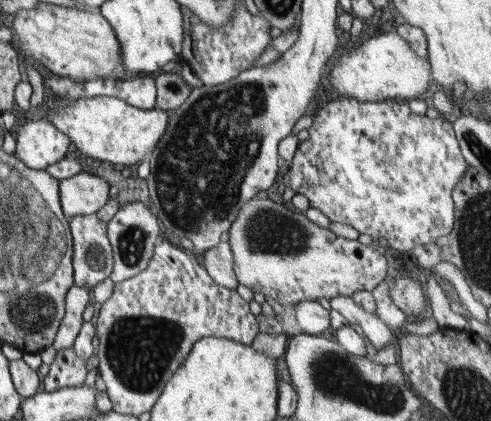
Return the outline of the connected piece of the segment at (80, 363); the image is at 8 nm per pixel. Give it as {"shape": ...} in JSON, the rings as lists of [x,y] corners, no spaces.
{"shape":[[[70,347],[57,351],[49,366],[50,372],[41,380],[42,390],[55,392],[62,388],[78,388],[88,376],[88,362]]]}

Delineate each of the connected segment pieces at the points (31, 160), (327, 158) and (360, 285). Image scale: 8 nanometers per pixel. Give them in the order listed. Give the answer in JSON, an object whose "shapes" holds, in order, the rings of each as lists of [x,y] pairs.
{"shapes":[[[[36,113],[18,127],[15,155],[29,168],[44,170],[65,158],[70,137],[46,118]]],[[[329,97],[324,105],[317,111],[312,126],[308,129],[308,140],[299,143],[294,153],[292,164],[287,167],[283,175],[284,185],[296,194],[302,194],[309,199],[309,206],[323,212],[331,222],[341,222],[356,228],[359,234],[368,234],[371,238],[386,238],[388,247],[396,253],[411,254],[414,246],[420,244],[434,244],[439,238],[448,236],[454,226],[454,201],[453,190],[462,181],[467,169],[465,156],[462,154],[457,134],[454,132],[451,120],[443,116],[429,118],[426,115],[418,115],[408,107],[408,102],[399,104],[399,100],[386,99],[380,102],[360,102],[352,97]]],[[[255,196],[242,206],[229,233],[233,265],[239,284],[244,284],[253,292],[271,296],[281,305],[296,305],[304,300],[316,301],[319,298],[351,297],[359,290],[372,291],[387,278],[392,267],[391,257],[382,255],[373,246],[338,237],[330,229],[310,221],[306,213],[269,198],[260,199]]]]}

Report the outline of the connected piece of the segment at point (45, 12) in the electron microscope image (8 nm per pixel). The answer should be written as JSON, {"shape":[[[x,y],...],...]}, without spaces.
{"shape":[[[39,1],[35,8],[16,12],[11,30],[18,36],[17,48],[22,49],[22,55],[39,60],[55,75],[86,82],[131,76],[123,65],[122,51],[114,30],[97,9],[68,8]]]}

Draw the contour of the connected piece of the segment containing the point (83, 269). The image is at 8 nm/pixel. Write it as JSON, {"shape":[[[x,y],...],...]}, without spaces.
{"shape":[[[90,214],[70,218],[69,225],[73,236],[74,285],[91,289],[106,280],[114,268],[113,250],[107,238],[108,223]]]}

